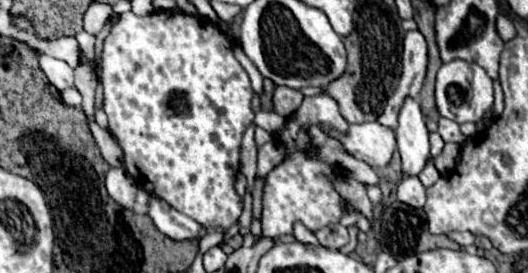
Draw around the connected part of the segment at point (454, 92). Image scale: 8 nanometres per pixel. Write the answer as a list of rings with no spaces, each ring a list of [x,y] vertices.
[[[451,60],[443,64],[437,72],[435,100],[437,100],[439,114],[443,118],[449,118],[457,124],[479,122],[493,106],[493,82],[479,64],[465,62],[465,60]]]

